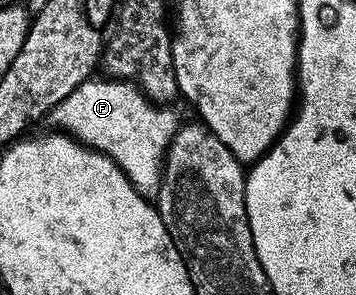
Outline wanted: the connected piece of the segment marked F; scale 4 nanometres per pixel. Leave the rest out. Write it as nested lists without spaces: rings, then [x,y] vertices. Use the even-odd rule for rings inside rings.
[[[104,80],[82,82],[52,108],[49,122],[56,131],[70,134],[90,150],[109,156],[125,172],[133,188],[142,197],[155,200],[163,179],[163,160],[181,119],[167,104],[152,102],[133,82]]]

